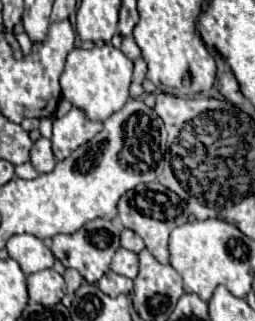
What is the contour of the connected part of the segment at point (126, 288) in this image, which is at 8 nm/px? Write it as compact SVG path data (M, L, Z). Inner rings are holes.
M108 270L100 282L98 282L100 290L108 296L118 296L118 294L130 294L132 292L132 280L126 278L126 276L120 276L112 270Z

